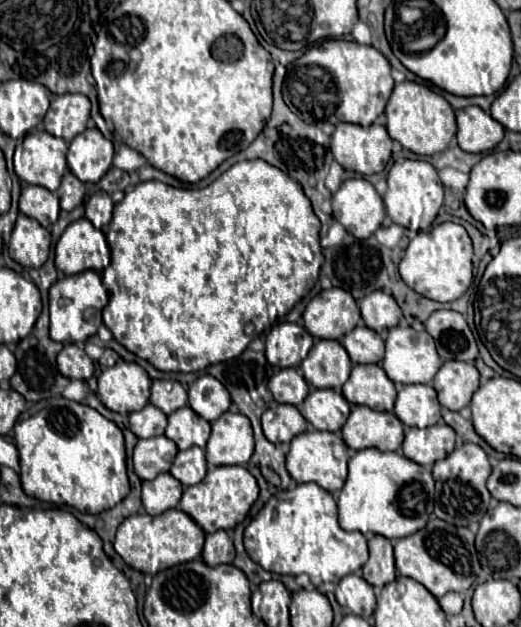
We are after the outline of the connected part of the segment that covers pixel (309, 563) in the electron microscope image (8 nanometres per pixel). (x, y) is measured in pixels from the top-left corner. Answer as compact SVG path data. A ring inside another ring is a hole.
M313 482L275 494L257 518L251 520L249 528L245 528L245 548L265 570L291 576L307 574L313 586L327 580L335 584L343 576L357 572L369 558L365 536L361 532L345 532L337 524L333 496Z

